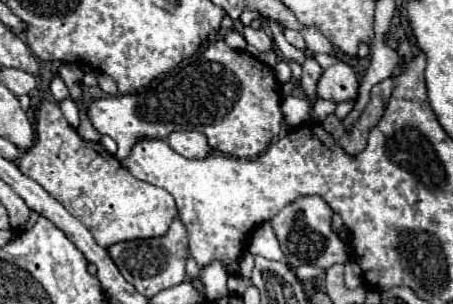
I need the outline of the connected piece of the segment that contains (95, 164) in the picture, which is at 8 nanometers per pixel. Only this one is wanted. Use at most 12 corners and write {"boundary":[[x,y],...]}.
{"boundary":[[42,103],[18,161],[100,247],[160,237],[174,197]]}

